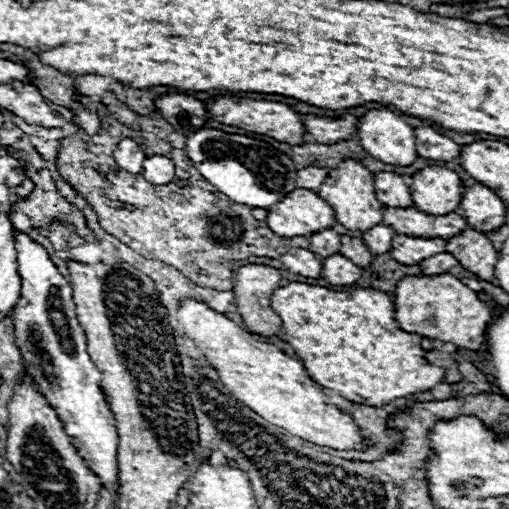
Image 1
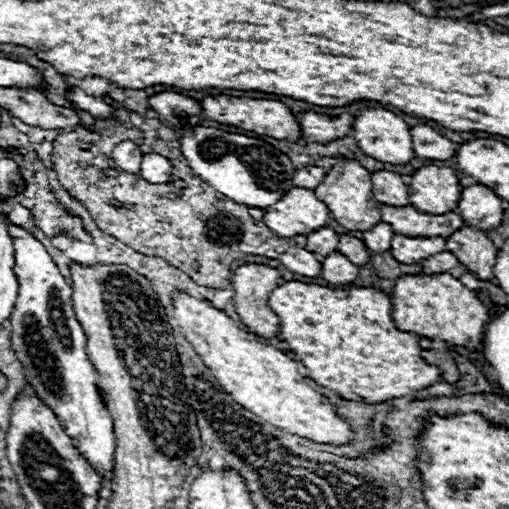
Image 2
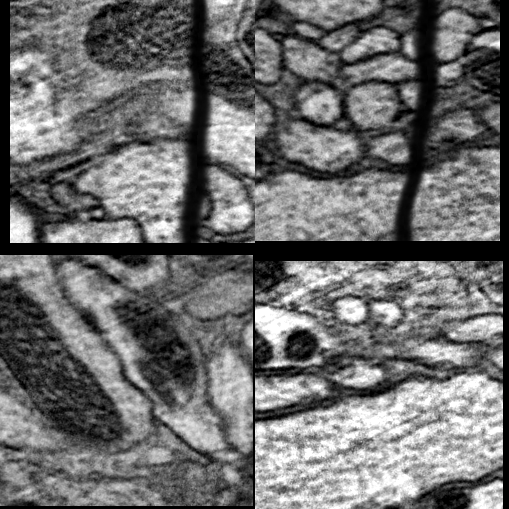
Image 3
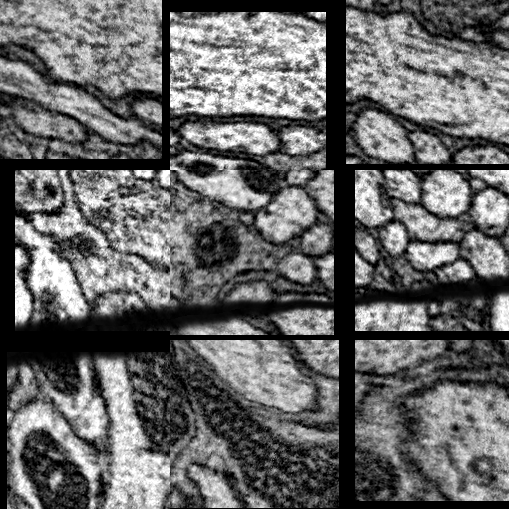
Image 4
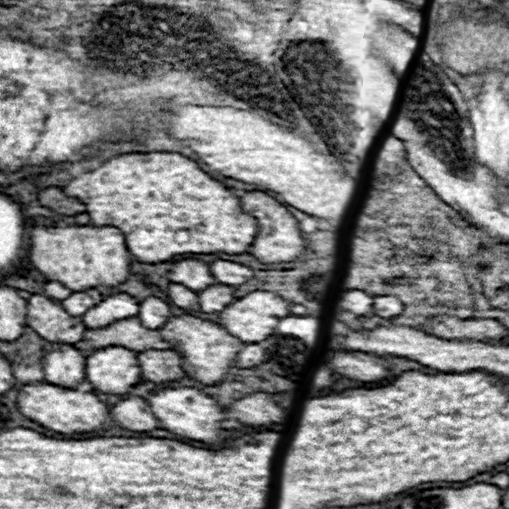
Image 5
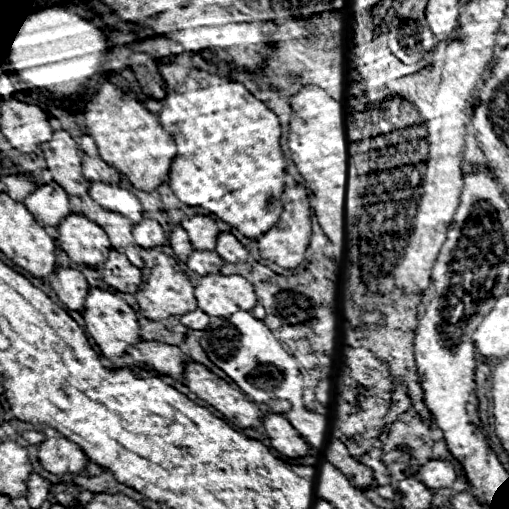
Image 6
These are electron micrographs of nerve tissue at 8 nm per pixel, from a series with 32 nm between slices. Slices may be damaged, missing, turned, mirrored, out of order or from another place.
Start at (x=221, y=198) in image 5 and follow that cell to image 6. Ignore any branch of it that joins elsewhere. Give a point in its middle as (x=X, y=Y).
(x=227, y=153)

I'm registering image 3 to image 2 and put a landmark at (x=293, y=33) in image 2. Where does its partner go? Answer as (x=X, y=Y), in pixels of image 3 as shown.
(x=266, y=482)

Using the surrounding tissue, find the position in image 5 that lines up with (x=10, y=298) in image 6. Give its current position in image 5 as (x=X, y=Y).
(x=100, y=462)

